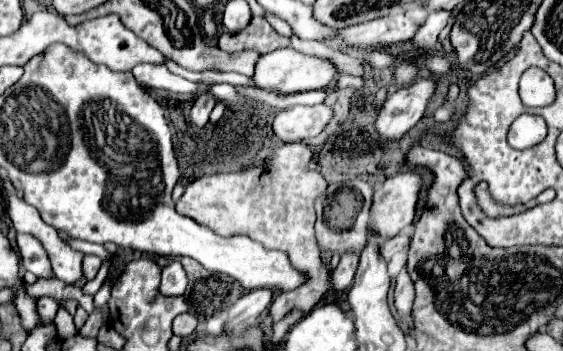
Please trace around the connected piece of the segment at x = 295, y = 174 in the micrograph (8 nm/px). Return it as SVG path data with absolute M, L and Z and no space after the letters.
M302 142L282 144L274 154L270 170L242 170L240 174L230 172L202 176L188 184L182 198L176 202L176 210L182 216L194 218L220 236L242 234L260 242L264 248L286 252L294 268L308 276L308 280L299 288L275 297L270 307L274 322L282 320L294 308L300 308L308 314L310 308L314 308L324 298L330 286L330 272L320 260L320 246L314 236L314 200L326 192L328 184L320 172L306 170L310 158L310 146Z

